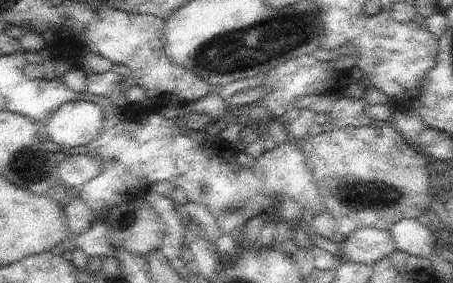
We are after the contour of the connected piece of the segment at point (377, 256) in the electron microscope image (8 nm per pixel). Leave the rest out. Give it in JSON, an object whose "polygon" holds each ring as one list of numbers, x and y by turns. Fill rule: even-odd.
{"polygon":[[359,228,340,244,346,261,372,266,397,250,388,230]]}

